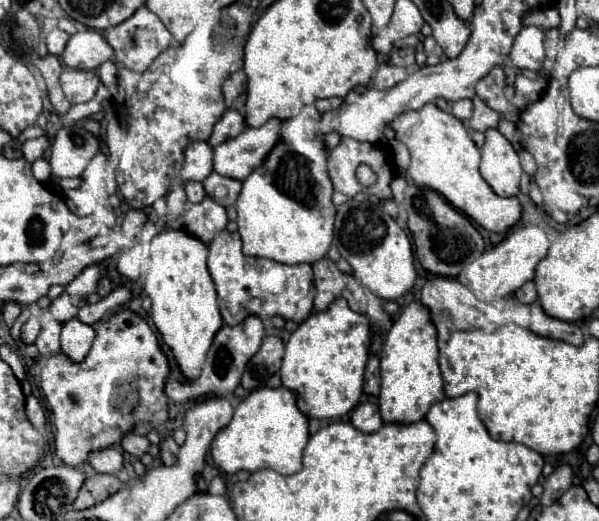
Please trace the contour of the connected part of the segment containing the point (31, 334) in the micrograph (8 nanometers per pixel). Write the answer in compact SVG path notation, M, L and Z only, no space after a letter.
M31 317L31 319L23 325L23 329L21 329L21 341L23 341L23 343L33 343L33 341L37 339L39 329L41 329L41 321L35 319L35 317Z

